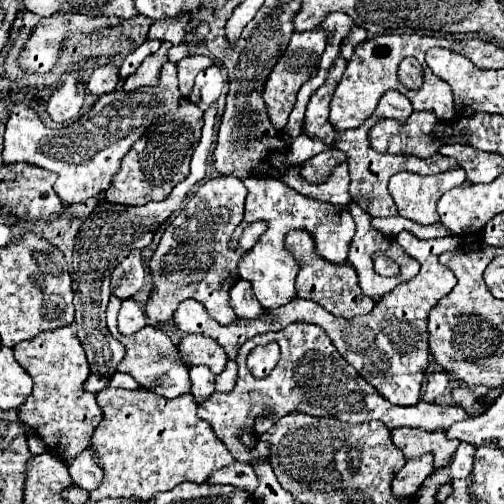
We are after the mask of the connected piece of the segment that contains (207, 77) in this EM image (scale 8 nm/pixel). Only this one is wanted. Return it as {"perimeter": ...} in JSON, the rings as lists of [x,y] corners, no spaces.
{"perimeter":[[[212,64],[196,76],[196,84],[194,84],[194,90],[190,94],[190,100],[200,110],[206,110],[214,100],[218,100],[218,96],[222,92],[222,84],[224,84],[224,80],[222,80],[220,68]]]}

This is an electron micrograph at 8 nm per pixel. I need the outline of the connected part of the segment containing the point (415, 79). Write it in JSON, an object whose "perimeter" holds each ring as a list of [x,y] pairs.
{"perimeter":[[[404,58],[398,66],[398,80],[402,86],[416,90],[422,86],[422,66],[414,58]]]}

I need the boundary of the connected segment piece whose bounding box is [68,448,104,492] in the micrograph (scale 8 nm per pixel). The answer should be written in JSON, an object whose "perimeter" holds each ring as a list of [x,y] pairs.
{"perimeter":[[[86,448],[82,454],[78,454],[78,458],[70,464],[70,476],[72,480],[78,482],[78,486],[82,486],[84,490],[92,492],[94,488],[100,486],[102,482],[102,476],[104,472],[98,470],[98,462],[96,462],[96,456],[92,454],[90,448]]]}

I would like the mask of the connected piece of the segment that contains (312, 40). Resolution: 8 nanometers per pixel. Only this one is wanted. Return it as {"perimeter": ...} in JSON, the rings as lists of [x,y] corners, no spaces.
{"perimeter":[[[308,30],[308,32],[294,32],[292,38],[290,38],[290,44],[286,48],[286,52],[282,54],[282,58],[278,60],[278,64],[274,66],[274,70],[270,72],[268,80],[266,80],[266,94],[264,94],[264,102],[268,106],[268,116],[270,116],[270,122],[276,126],[276,128],[284,128],[286,122],[288,122],[288,114],[292,112],[294,108],[294,102],[296,102],[296,94],[300,90],[300,86],[310,80],[316,70],[318,70],[318,62],[320,62],[320,56],[326,48],[326,32],[324,30]]]}

